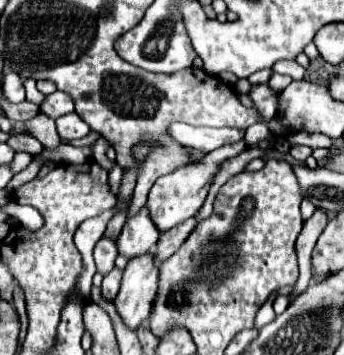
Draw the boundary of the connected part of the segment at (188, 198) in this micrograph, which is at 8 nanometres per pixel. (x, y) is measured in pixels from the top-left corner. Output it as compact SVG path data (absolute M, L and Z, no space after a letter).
M243 140L241 142L235 142L231 146L221 146L221 148L213 150L213 152L209 152L207 156L203 156L201 162L193 162L189 166L183 166L183 168L175 170L173 174L161 176L153 184L153 188L149 192L149 200L145 204L145 208L149 210L149 216L151 216L153 224L157 226L157 230L159 232L165 232L165 230L169 230L169 228L185 222L187 218L195 216L197 210L201 208L201 204L205 202L205 196L209 192L207 186L211 184L211 180L213 180L213 176L215 176L215 172L219 168L219 164L225 162L227 158L233 158L233 156L241 154L243 150L245 150L245 142Z

